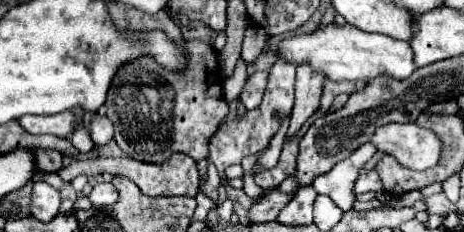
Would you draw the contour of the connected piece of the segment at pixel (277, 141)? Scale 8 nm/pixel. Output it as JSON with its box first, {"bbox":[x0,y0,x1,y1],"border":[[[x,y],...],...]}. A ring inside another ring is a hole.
{"bbox":[258,114,291,170],"border":[[[289,114],[283,120],[283,122],[281,122],[280,128],[270,141],[269,147],[266,148],[258,158],[258,162],[261,165],[264,165],[266,170],[272,169],[278,163],[284,144],[284,139],[286,140],[286,133],[289,127],[290,117],[291,115]]]}

